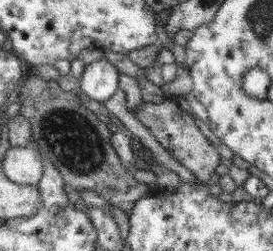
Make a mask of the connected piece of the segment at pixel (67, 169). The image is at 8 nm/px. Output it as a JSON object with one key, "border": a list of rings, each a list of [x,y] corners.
{"border":[[[30,71],[26,75],[29,78],[17,97],[20,102],[19,114],[30,122],[38,151],[58,169],[66,184],[76,189],[82,187],[94,191],[128,215],[141,197],[154,196],[159,191],[138,182],[133,176],[133,168],[119,162],[110,143],[112,132],[96,113],[82,106],[74,91],[63,91],[57,81],[45,81]]]}

